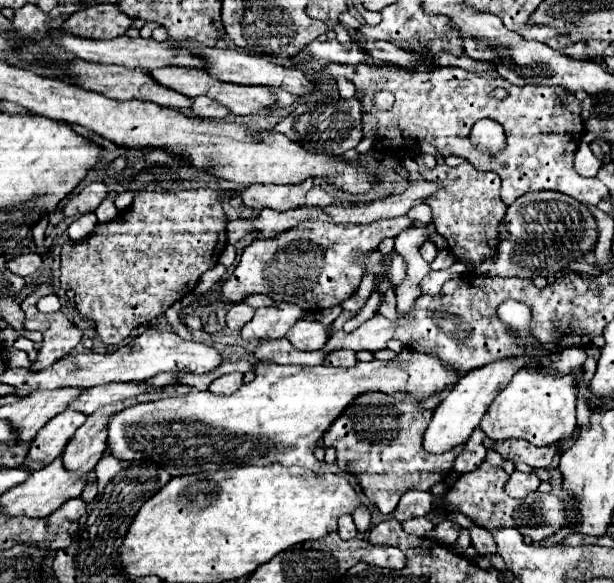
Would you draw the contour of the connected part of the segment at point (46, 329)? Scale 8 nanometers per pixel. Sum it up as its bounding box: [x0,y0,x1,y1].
[20,285,82,371]

